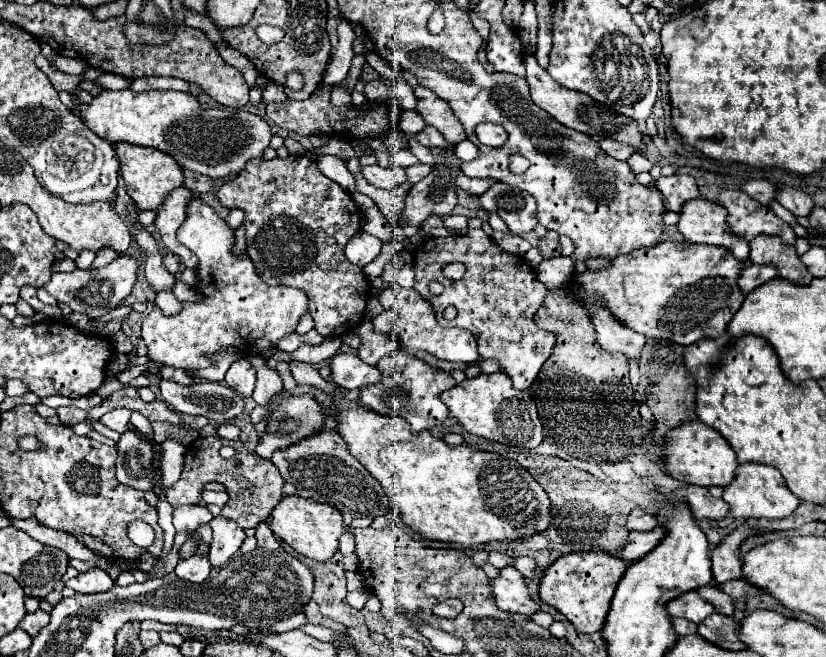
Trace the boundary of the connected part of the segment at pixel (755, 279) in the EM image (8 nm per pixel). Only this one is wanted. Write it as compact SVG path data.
M747 264L741 274L739 274L739 288L749 294L753 292L757 286L769 282L775 278L775 268L755 268L755 264Z

